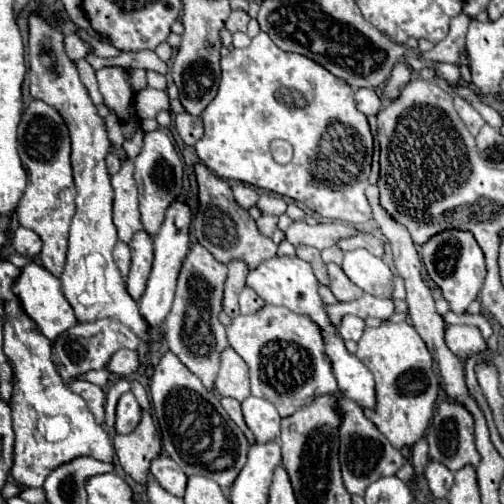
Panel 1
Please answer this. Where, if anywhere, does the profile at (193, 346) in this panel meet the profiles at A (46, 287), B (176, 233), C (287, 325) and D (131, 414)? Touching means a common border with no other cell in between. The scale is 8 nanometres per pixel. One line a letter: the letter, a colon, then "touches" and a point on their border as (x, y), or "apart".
A: apart
B: touches (176, 282)
C: touches (226, 336)
D: apart

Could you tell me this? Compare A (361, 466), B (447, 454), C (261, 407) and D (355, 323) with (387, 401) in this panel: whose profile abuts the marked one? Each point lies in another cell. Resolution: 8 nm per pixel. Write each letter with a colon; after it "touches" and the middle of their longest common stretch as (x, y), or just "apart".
A: touches (379, 431)
B: touches (430, 421)
C: apart
D: touches (361, 334)

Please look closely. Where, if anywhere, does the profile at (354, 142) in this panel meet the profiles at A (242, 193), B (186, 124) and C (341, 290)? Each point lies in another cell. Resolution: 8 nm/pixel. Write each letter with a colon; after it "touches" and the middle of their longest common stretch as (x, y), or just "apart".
A: touches (246, 183)
B: touches (203, 129)
C: apart

